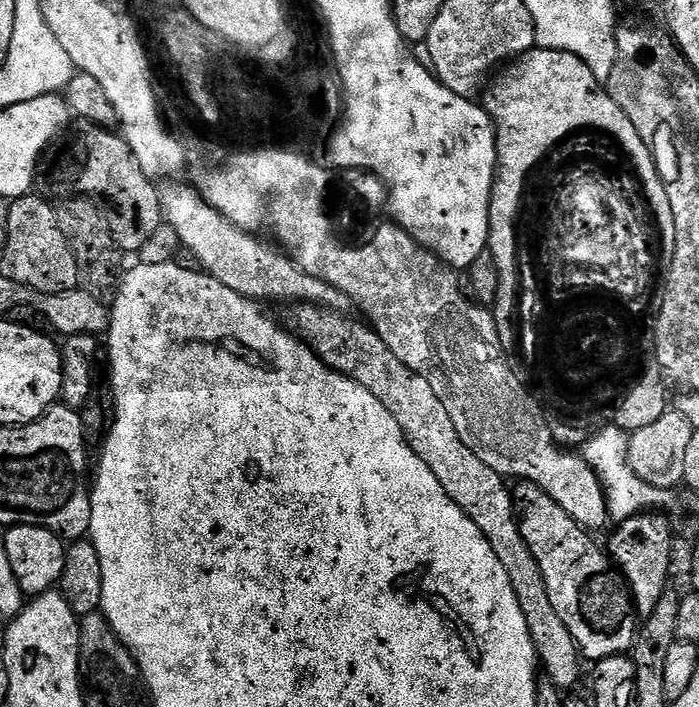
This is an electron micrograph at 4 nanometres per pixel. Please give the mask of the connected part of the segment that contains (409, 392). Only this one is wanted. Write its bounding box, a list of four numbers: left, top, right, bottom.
[283,303,580,690]

